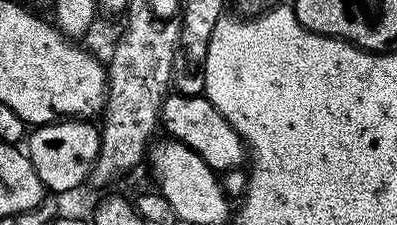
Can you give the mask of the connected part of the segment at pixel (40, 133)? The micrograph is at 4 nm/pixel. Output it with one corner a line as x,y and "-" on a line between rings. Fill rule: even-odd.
64,118
40,124
32,132
35,133
26,137
25,151
48,193
71,192
88,179
99,152
100,129
94,123
83,118

